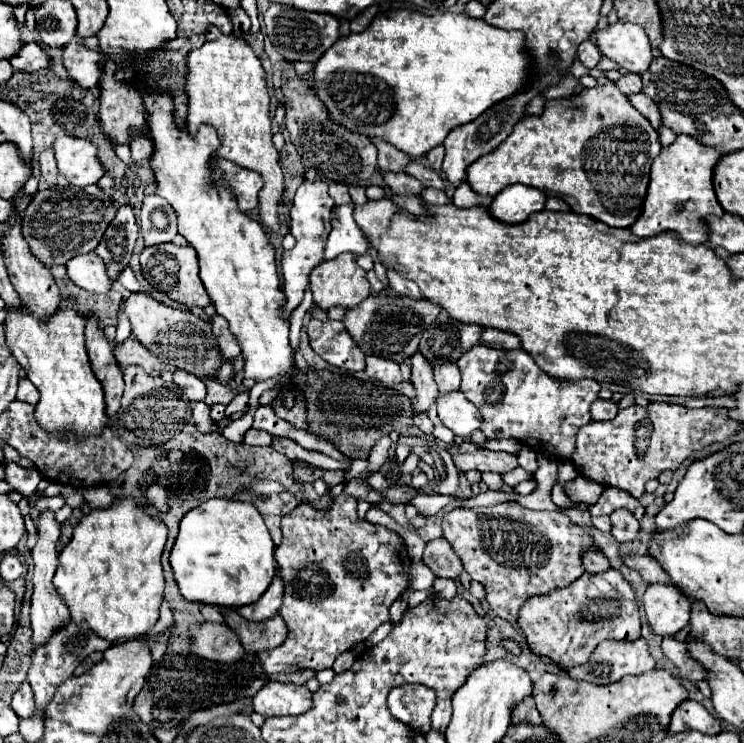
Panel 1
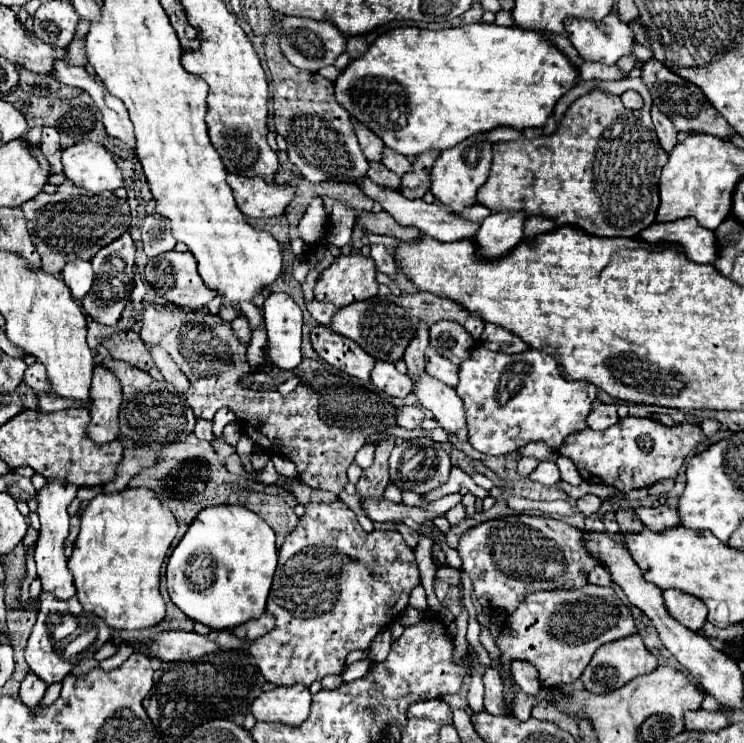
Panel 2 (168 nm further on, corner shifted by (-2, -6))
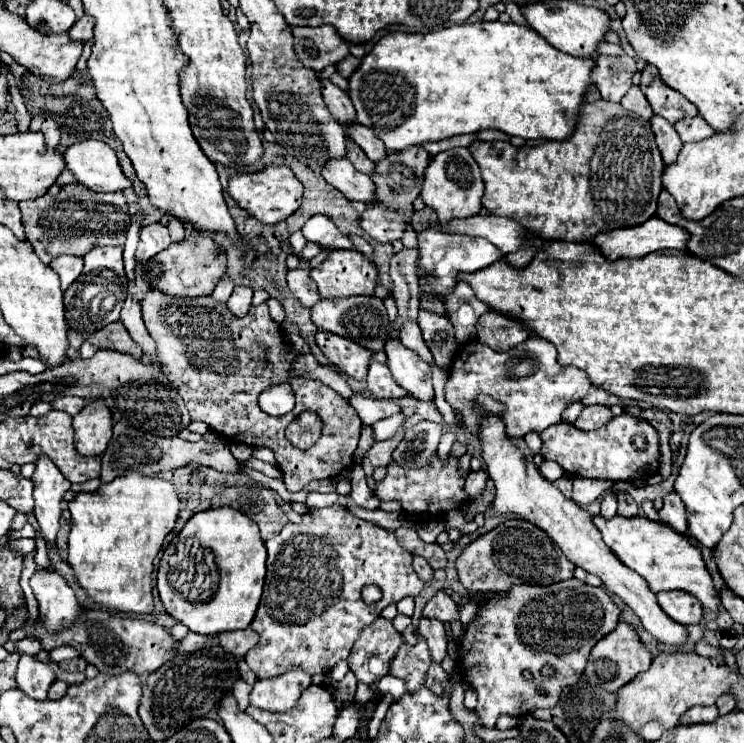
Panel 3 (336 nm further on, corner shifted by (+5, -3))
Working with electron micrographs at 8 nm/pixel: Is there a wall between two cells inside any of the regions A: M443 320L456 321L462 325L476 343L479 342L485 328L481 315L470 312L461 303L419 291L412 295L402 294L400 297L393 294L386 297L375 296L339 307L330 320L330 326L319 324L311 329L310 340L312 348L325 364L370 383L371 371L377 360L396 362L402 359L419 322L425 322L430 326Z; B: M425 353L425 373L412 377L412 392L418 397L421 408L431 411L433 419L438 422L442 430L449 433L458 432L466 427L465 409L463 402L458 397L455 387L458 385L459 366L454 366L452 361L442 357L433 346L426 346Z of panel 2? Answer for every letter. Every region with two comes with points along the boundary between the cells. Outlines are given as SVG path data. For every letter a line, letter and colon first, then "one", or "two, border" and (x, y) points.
A: two, border (328, 326), (339, 334), (343, 334), (353, 340), (376, 360)
B: two, border (425, 373), (427, 372), (454, 388)

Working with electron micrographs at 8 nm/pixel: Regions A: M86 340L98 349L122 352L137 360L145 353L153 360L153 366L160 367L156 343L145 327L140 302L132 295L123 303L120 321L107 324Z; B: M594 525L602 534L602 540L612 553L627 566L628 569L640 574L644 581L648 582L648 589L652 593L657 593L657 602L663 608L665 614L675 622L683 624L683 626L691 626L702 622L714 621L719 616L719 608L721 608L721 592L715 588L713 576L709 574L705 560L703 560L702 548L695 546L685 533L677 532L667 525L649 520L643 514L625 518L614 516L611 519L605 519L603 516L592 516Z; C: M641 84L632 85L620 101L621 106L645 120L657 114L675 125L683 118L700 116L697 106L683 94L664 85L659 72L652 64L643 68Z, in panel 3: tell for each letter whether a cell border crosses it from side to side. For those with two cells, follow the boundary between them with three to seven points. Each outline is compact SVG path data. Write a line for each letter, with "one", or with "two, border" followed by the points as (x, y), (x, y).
A: two, border (120, 320), (126, 332), (143, 353)
B: two, border (657, 593), (663, 590), (675, 589), (690, 593), (701, 606), (701, 618), (703, 621)
C: two, border (639, 85), (642, 94), (654, 113)

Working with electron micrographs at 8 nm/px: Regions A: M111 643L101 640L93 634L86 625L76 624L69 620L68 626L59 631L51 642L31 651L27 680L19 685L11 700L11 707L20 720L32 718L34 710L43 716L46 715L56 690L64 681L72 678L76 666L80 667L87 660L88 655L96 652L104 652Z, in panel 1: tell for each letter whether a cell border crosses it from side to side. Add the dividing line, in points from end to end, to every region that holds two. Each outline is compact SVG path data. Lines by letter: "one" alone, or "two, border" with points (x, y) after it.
A: two, border (27, 679), (32, 692), (33, 705), (36, 709)

